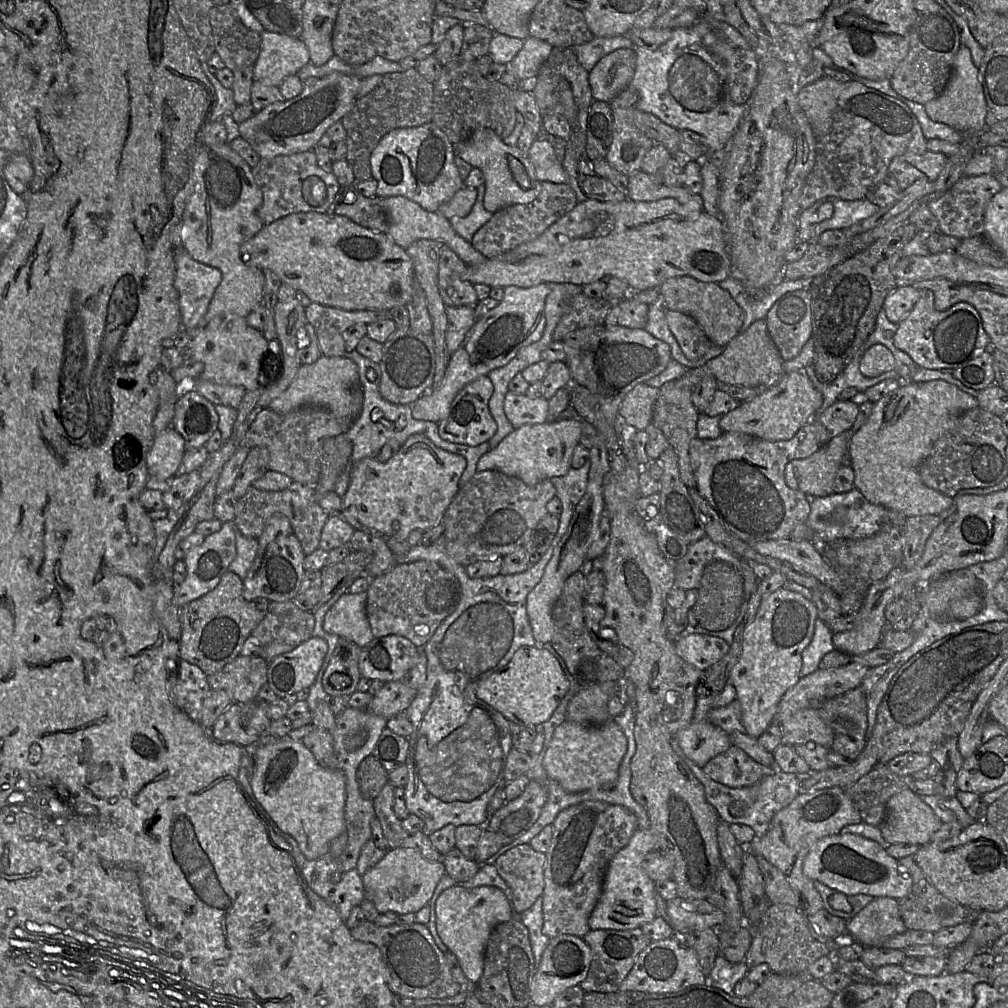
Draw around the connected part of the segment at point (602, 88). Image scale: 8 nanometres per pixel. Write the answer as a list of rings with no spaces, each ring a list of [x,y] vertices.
[[[629,48],[617,49],[601,58],[589,72],[593,99],[611,102],[629,86],[635,67],[636,53]]]

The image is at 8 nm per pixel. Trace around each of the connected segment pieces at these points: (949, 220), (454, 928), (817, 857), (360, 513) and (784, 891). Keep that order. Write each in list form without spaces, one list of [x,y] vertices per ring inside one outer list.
[[[994,174],[962,176],[941,196],[930,200],[928,208],[939,224],[939,231],[960,240],[983,235],[984,214],[990,200],[1002,189]]]
[[[457,884],[444,890],[436,901],[437,932],[456,955],[466,977],[477,984],[483,974],[485,950],[491,931],[512,918],[512,904],[504,892],[495,886],[466,888]]]
[[[835,834],[818,840],[804,858],[803,874],[845,895],[901,899],[912,886],[909,873],[877,842],[856,834]]]
[[[413,434],[388,461],[364,458],[353,466],[347,492],[342,498],[343,508],[364,526],[383,534],[382,537],[404,542],[411,531],[426,531],[443,520],[446,510],[460,490],[459,480],[466,466],[465,457],[439,448],[423,434]]]
[[[756,856],[764,879],[765,893],[772,904],[789,904],[799,907],[798,897],[790,887],[784,874],[761,856]]]

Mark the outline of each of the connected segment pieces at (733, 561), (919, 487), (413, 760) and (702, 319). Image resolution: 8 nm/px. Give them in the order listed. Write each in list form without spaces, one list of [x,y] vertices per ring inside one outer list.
[[[704,536],[688,546],[685,556],[674,563],[674,587],[685,591],[697,589],[700,586],[704,568],[713,561],[724,561],[741,569],[739,557],[727,548],[714,543],[708,536]]]
[[[944,380],[912,381],[881,397],[873,403],[865,423],[850,435],[848,458],[854,471],[854,487],[870,503],[906,517],[939,515],[951,506],[953,497],[926,486],[918,468],[935,442],[957,427],[959,416],[978,406],[975,397]]]
[[[588,459],[581,468],[571,468],[564,476],[550,478],[556,488],[556,496],[562,502],[559,529],[544,556],[524,572],[512,575],[498,574],[487,578],[470,578],[466,568],[447,554],[444,533],[431,545],[419,544],[411,547],[407,553],[396,556],[397,564],[422,560],[435,562],[452,573],[461,586],[461,597],[456,609],[442,621],[423,648],[427,657],[427,678],[415,699],[405,710],[413,725],[412,733],[408,737],[409,749],[406,757],[408,767],[408,782],[405,786],[406,807],[410,814],[415,814],[424,821],[425,826],[422,832],[428,835],[448,824],[456,827],[484,826],[490,817],[487,806],[491,798],[499,787],[506,784],[504,777],[506,760],[513,747],[511,722],[476,695],[477,686],[481,680],[504,668],[519,648],[542,646],[533,636],[527,614],[527,597],[541,581],[555,547],[565,534],[576,506],[586,493],[590,467],[591,461]]]
[[[691,276],[671,277],[661,284],[659,292],[666,309],[679,311],[694,318],[714,345],[725,347],[740,333],[744,311],[729,292],[716,282],[702,282]]]

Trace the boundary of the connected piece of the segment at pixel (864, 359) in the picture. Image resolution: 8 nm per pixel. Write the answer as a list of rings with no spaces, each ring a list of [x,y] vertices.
[[[883,344],[869,347],[860,359],[860,372],[866,377],[876,377],[884,372],[894,370],[898,375],[911,378],[918,367],[905,364],[898,365],[891,351]]]

